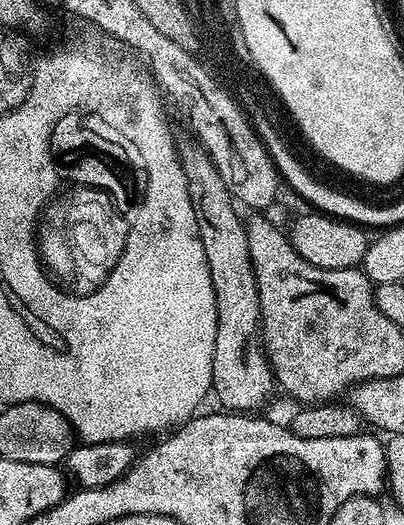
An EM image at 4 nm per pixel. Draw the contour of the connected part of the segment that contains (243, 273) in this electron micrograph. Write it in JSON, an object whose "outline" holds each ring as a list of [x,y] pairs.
{"outline":[[[199,143],[179,145],[180,165],[188,179],[188,193],[192,209],[198,222],[198,234],[202,250],[206,250],[206,266],[210,266],[210,282],[214,286],[216,299],[216,337],[214,338],[214,358],[212,359],[212,386],[214,396],[220,399],[219,407],[232,414],[252,414],[272,396],[274,377],[268,354],[264,350],[260,330],[260,303],[258,302],[258,282],[248,249],[248,232],[245,221],[240,221],[236,213],[232,191],[222,182],[210,154]]]}

